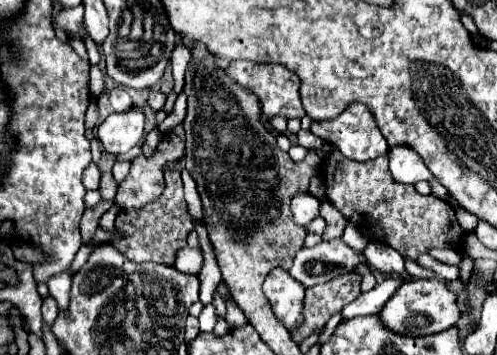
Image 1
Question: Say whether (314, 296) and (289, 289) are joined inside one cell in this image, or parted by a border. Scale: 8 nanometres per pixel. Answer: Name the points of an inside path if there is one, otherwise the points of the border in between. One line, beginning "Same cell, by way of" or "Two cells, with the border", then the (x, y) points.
Two cells, with the border (290, 332), (294, 332), (294, 330), (298, 328), (298, 326), (300, 326), (303, 322), (303, 299), (305, 296), (306, 288)

